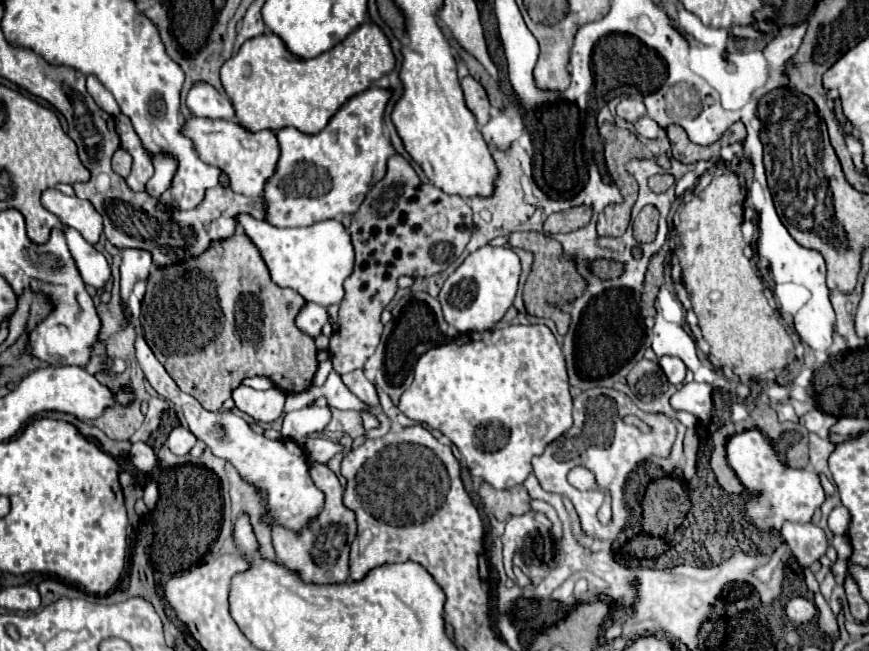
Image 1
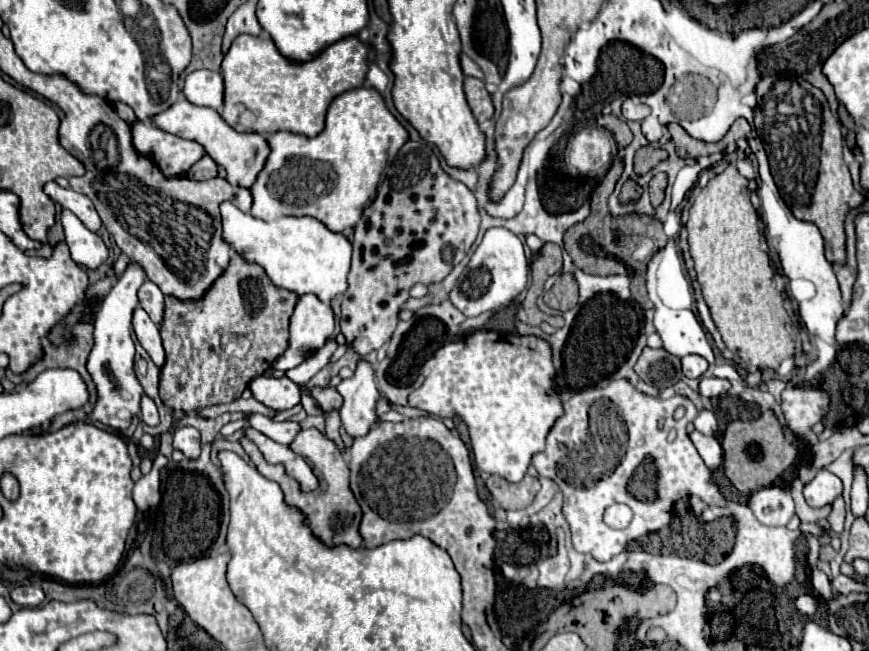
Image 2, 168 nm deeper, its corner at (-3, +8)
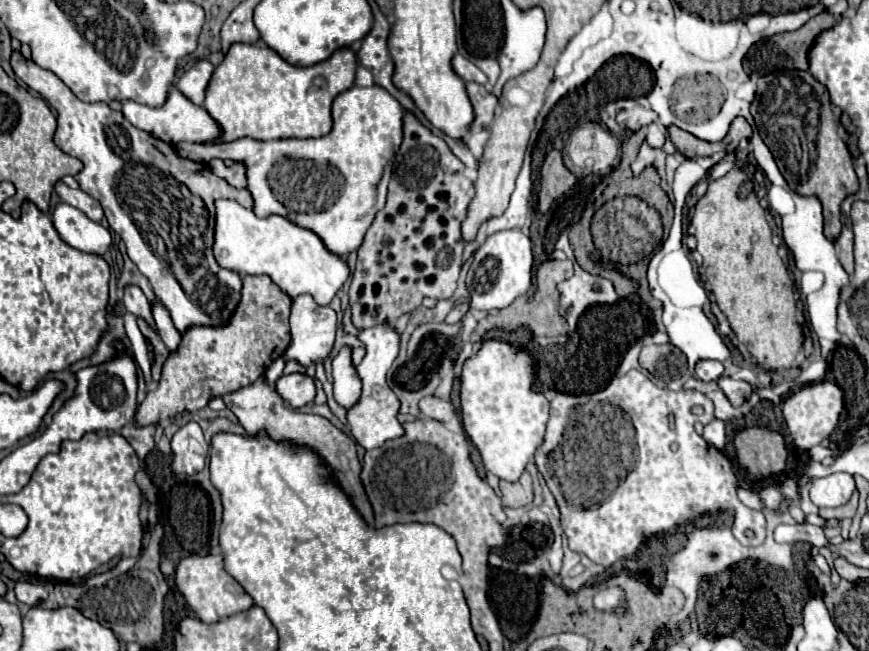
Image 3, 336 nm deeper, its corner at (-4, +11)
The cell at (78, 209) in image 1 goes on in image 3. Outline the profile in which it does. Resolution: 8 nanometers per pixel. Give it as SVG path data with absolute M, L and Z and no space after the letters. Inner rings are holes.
M62 180L56 182L54 190L56 190L56 194L60 196L62 202L66 202L66 204L78 208L78 210L82 210L90 220L94 220L94 222L100 222L100 220L102 220L104 214L102 214L102 206L100 206L100 202L94 200L92 196L88 196L86 192L82 192L82 190L74 190L74 188L66 186Z

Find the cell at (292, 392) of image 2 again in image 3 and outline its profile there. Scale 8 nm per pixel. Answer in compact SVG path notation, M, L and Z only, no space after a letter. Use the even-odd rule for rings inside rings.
M284 374L276 380L276 392L292 408L302 408L314 400L314 382L308 374Z

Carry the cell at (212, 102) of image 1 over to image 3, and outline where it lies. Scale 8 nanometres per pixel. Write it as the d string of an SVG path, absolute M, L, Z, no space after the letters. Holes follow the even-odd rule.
M200 60L196 62L188 72L184 72L176 84L176 88L194 104L202 106L204 104L204 96L206 96L206 88L210 84L214 66L208 60Z

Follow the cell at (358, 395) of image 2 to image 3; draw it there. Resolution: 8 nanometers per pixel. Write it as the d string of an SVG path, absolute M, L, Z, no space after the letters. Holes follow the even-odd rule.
M376 326L376 328L362 330L358 334L358 340L366 344L366 356L356 366L356 374L362 380L362 394L360 394L358 404L354 404L352 408L346 410L346 420L348 420L350 432L356 438L356 442L360 446L364 446L366 450L372 450L372 448L378 448L380 444L384 444L386 440L398 438L404 434L404 428L396 420L400 402L398 402L396 394L386 384L386 372L392 366L394 358L398 356L400 336L394 332L392 326Z

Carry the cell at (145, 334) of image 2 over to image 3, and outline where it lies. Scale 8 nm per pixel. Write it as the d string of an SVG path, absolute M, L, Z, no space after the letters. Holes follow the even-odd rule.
M130 286L130 288L124 290L122 304L124 304L124 308L126 308L130 314L146 320L148 326L158 332L156 322L154 322L154 316L152 316L152 310L150 310L150 304L148 304L148 298L142 294L142 290L140 290L138 286Z

